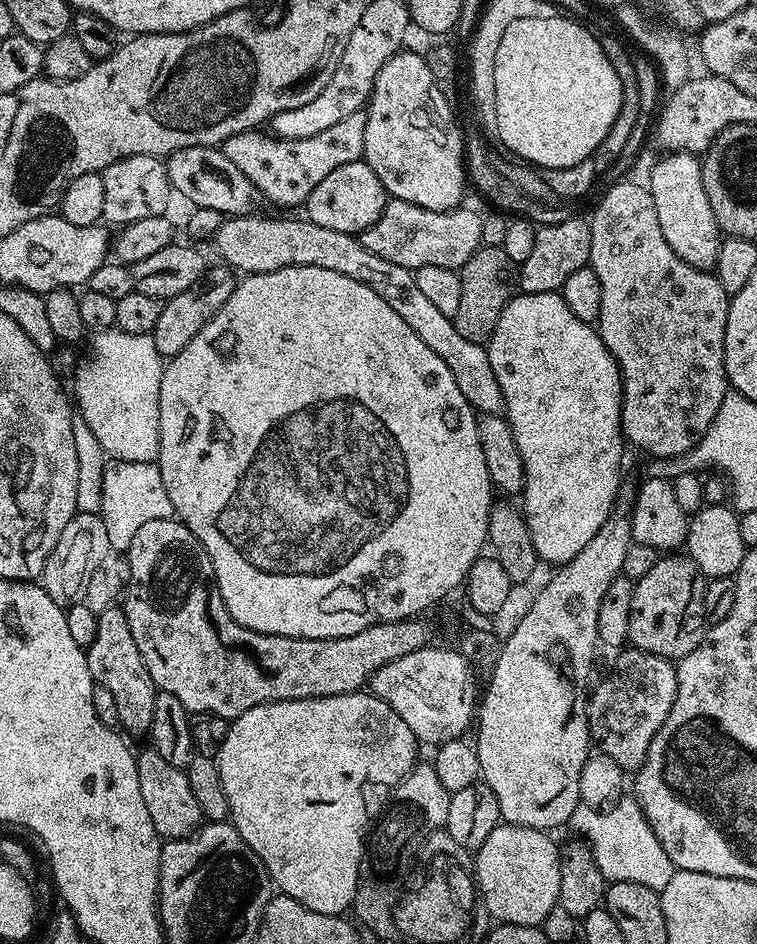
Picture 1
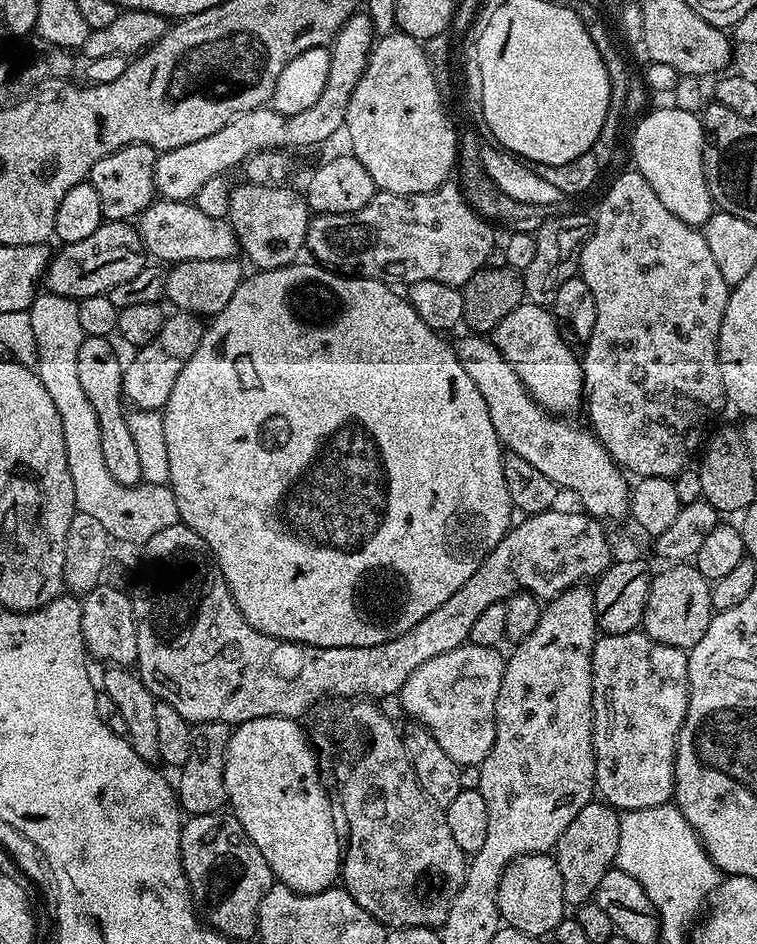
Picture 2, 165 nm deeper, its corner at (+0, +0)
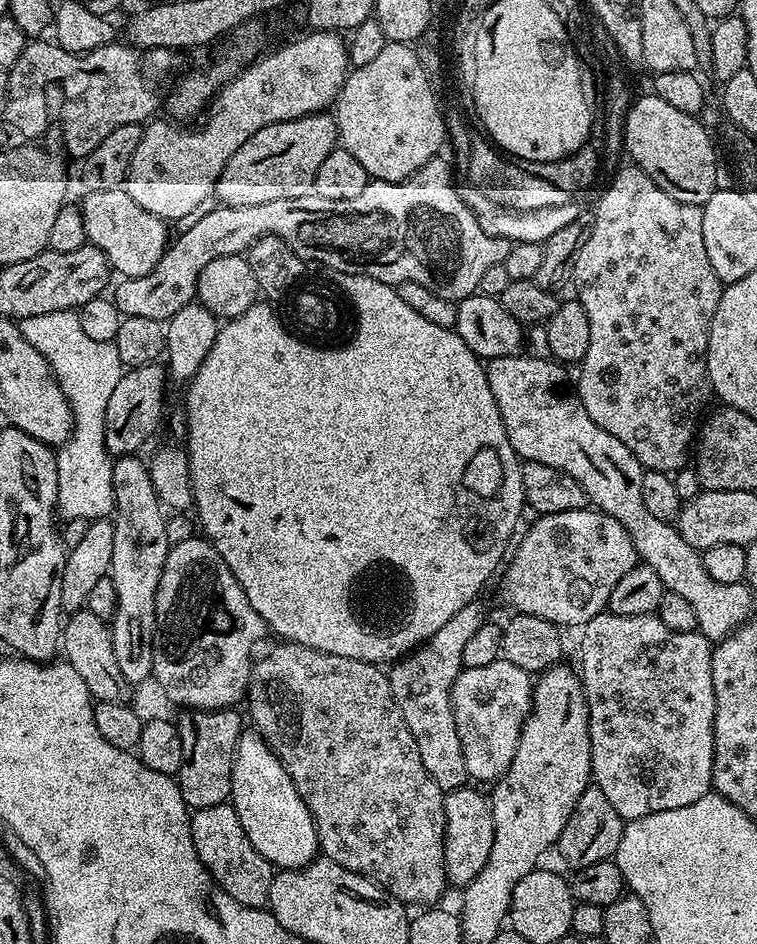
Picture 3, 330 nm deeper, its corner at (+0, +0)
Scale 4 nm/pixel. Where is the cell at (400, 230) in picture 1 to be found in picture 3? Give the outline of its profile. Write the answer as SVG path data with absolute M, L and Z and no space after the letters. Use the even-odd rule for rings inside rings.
M443 158L426 162L426 166L419 168L413 176L398 182L369 179L366 190L362 190L358 198L346 198L346 202L309 194L302 198L282 198L279 202L262 202L262 206L226 204L215 207L201 211L187 225L189 228L169 243L158 266L154 266L150 274L119 281L121 284L116 288L114 299L121 316L154 318L161 322L171 320L178 310L193 303L196 280L208 263L214 262L214 258L247 253L264 236L277 236L305 262L312 263L313 260L316 264L325 264L344 276L369 276L393 286L418 282L418 286L426 286L426 290L434 290L434 294L442 294L442 298L457 302L477 291L482 274L490 266L503 264L513 245L513 241L491 236L482 230L476 215L468 209L466 202L462 202L459 187L454 183L453 169Z

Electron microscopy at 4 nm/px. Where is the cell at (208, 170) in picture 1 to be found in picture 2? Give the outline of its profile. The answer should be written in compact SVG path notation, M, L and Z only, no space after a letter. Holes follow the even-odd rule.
M244 182L231 189L228 194L228 215L233 230L236 232L236 242L239 251L244 252L243 259L253 265L256 270L274 270L275 268L287 268L301 259L306 245L304 239L308 233L308 221L310 209L308 201L303 195L300 196L289 186L273 186L263 182Z

